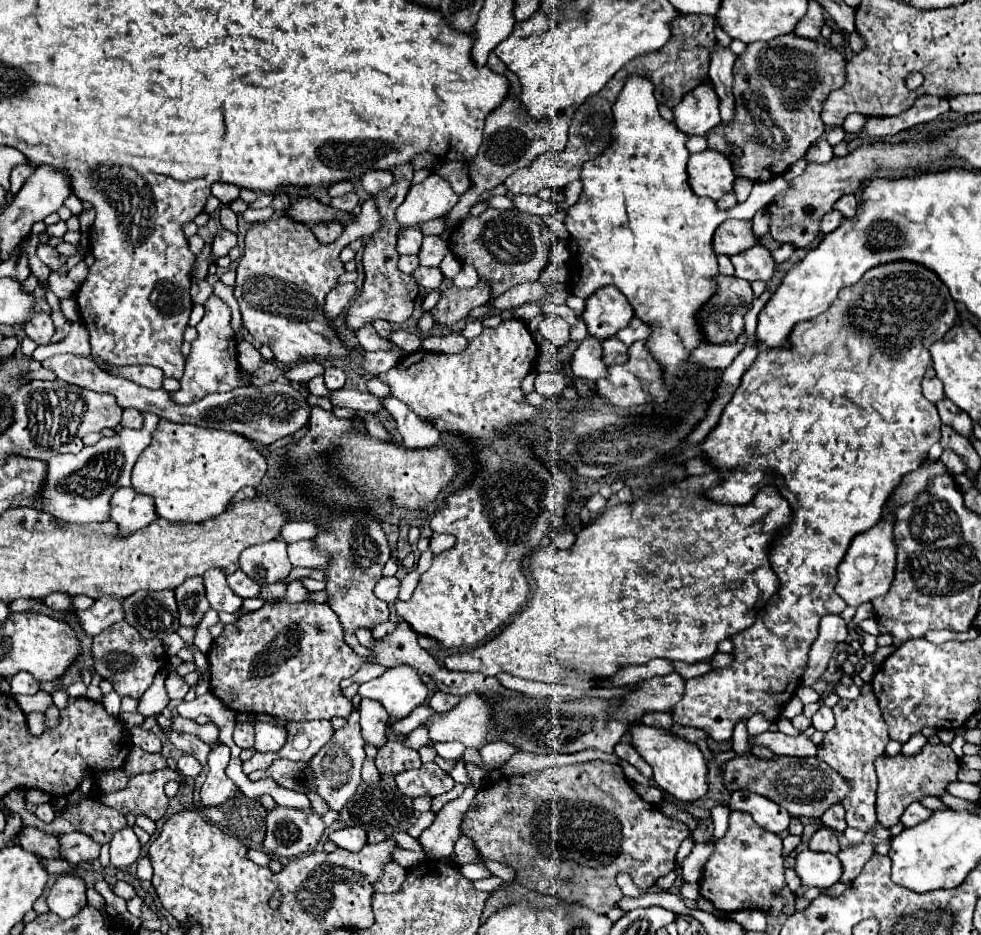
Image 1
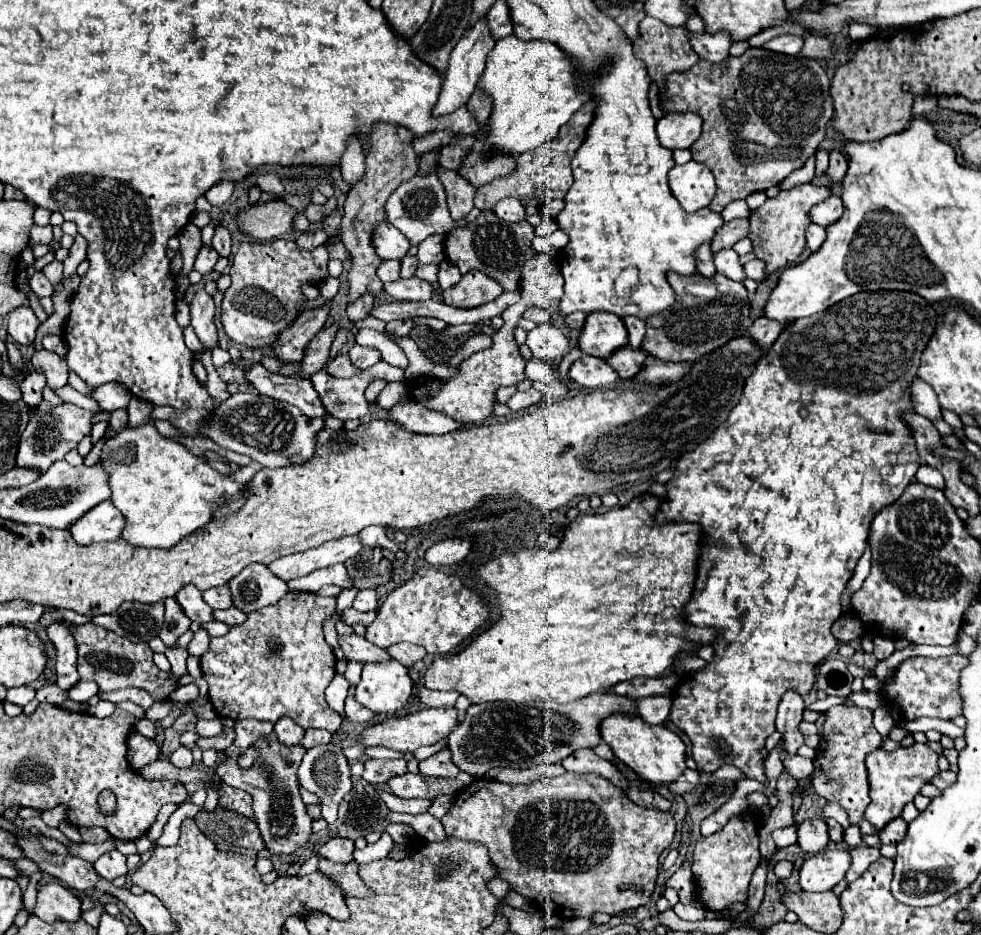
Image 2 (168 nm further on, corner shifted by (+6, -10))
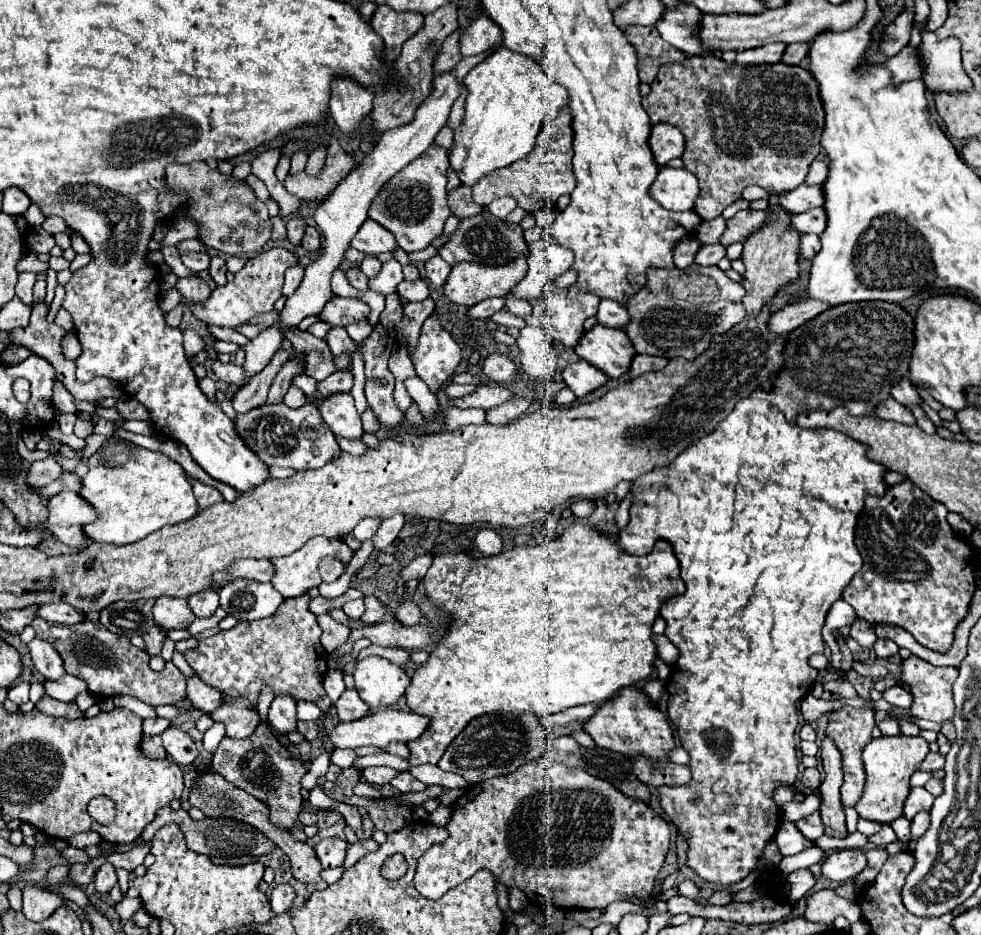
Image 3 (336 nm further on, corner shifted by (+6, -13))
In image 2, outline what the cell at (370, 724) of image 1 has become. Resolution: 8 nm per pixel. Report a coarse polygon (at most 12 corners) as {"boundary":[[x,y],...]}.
{"boundary":[[346,698],[344,714],[352,722],[368,724],[374,714],[356,702]]}

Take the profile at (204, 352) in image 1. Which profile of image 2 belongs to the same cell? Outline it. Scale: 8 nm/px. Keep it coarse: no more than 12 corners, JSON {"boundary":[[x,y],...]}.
{"boundary":[[202,288],[190,302],[190,326],[206,348],[218,344],[214,300]]}

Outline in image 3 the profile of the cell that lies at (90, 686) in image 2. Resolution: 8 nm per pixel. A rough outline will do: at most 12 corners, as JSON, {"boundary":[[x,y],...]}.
{"boundary":[[74,675],[46,681],[46,693],[70,703],[88,691],[86,681]]}

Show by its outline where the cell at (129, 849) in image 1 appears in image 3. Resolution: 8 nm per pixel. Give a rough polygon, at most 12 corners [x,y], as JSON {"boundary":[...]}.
{"boundary":[[104,863],[94,875],[100,893],[108,893],[116,883],[116,867]]}

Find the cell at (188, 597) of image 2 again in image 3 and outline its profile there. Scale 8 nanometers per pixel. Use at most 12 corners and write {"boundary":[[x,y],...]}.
{"boundary":[[158,597],[156,625],[166,631],[188,627],[196,617],[188,601]]}

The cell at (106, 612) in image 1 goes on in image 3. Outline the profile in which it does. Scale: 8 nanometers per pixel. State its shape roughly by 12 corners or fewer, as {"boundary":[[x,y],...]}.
{"boundary":[[44,639],[28,643],[36,669],[46,679],[64,677],[60,653]]}

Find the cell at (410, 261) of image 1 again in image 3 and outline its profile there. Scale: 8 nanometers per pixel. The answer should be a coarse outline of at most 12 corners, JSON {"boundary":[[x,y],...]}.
{"boundary":[[366,257],[360,269],[368,279],[380,273],[380,263],[376,257]]}

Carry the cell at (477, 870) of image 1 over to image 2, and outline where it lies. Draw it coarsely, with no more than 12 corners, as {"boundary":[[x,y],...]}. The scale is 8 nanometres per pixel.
{"boundary":[[498,876],[490,880],[488,888],[498,900],[510,892],[510,884]]}

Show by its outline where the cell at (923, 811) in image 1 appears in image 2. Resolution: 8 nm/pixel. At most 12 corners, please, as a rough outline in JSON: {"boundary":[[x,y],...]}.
{"boundary":[[892,820],[878,830],[882,844],[898,844],[906,836],[908,824]]}

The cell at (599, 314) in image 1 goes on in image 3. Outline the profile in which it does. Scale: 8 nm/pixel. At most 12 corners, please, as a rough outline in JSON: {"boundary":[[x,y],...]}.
{"boundary":[[598,323],[576,355],[616,379],[636,351],[624,329]]}

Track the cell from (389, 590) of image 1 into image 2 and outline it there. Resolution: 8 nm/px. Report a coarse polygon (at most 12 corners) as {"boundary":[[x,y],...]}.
{"boundary":[[372,588],[358,590],[352,608],[368,612],[378,608]]}

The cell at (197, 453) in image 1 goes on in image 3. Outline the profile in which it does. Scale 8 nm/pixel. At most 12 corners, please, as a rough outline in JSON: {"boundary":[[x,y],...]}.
{"boundary":[[110,437],[80,495],[92,541],[136,543],[198,513],[188,473]]}

